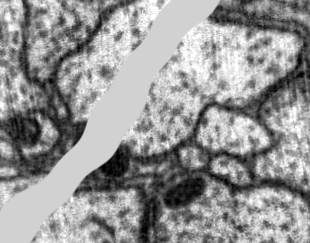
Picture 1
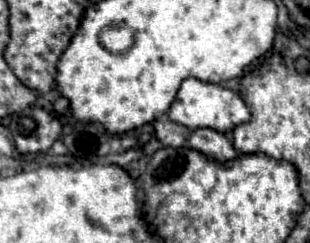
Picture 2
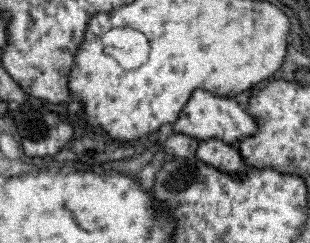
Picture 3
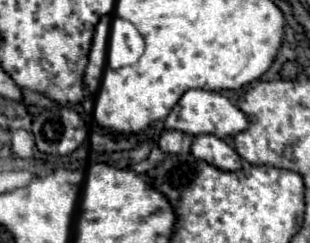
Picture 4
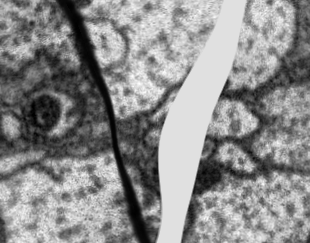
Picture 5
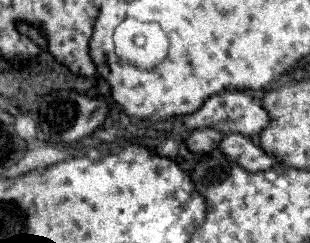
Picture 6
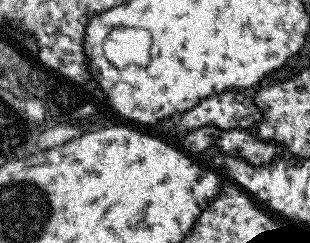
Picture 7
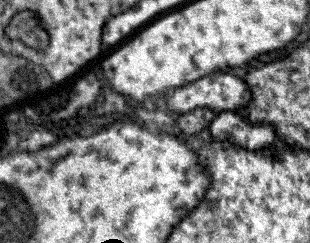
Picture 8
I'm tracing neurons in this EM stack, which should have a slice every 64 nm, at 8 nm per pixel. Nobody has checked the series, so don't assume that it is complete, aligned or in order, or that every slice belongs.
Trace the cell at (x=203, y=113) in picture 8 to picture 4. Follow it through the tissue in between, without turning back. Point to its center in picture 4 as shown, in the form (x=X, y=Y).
(x=171, y=142)

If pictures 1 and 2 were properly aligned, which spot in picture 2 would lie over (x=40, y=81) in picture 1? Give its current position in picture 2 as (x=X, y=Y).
(x=33, y=81)

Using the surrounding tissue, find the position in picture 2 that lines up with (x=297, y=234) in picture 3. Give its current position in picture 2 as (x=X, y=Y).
(x=295, y=218)

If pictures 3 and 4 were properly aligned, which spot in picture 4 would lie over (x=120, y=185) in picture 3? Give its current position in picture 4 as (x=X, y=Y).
(x=106, y=181)

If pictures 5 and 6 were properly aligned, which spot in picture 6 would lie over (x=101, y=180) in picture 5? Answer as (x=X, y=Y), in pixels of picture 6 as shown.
(x=117, y=188)

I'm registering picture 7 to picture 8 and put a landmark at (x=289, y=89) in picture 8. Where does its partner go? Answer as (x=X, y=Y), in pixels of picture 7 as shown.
(x=300, y=106)

